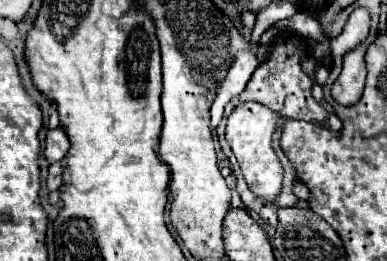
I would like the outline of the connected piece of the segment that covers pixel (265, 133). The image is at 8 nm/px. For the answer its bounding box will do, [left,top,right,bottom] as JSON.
[226,102,284,204]

